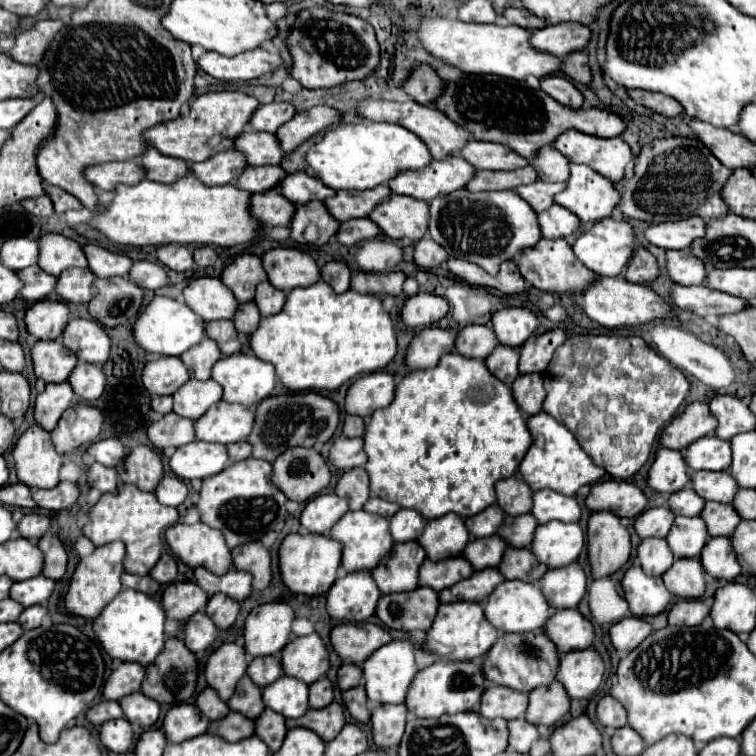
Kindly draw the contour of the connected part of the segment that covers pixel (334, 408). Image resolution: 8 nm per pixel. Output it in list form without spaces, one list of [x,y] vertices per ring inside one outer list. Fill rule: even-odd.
[[[298,392],[284,396],[270,396],[256,406],[256,422],[248,442],[254,446],[254,458],[274,462],[288,446],[322,446],[332,438],[340,424],[340,408],[334,400],[316,392]]]

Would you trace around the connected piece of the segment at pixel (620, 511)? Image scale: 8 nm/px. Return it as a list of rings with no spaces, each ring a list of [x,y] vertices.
[[[604,480],[592,486],[586,506],[590,510],[608,510],[622,518],[636,518],[646,510],[646,494],[632,482]]]

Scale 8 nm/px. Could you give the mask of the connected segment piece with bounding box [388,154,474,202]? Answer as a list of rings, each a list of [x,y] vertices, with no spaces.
[[[452,154],[444,160],[432,160],[420,170],[398,172],[388,182],[388,188],[394,194],[404,194],[428,202],[430,198],[464,188],[472,174],[474,166],[462,160],[460,154]]]

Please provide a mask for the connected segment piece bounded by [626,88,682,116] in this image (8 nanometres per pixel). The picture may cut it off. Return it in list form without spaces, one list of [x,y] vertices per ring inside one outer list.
[[[628,88],[626,90],[628,96],[636,102],[636,104],[642,104],[658,114],[664,114],[664,116],[678,116],[682,112],[682,106],[678,106],[678,102],[674,102],[674,98],[666,96],[666,94],[658,94],[658,92],[648,92],[648,90],[634,90],[634,88]]]

